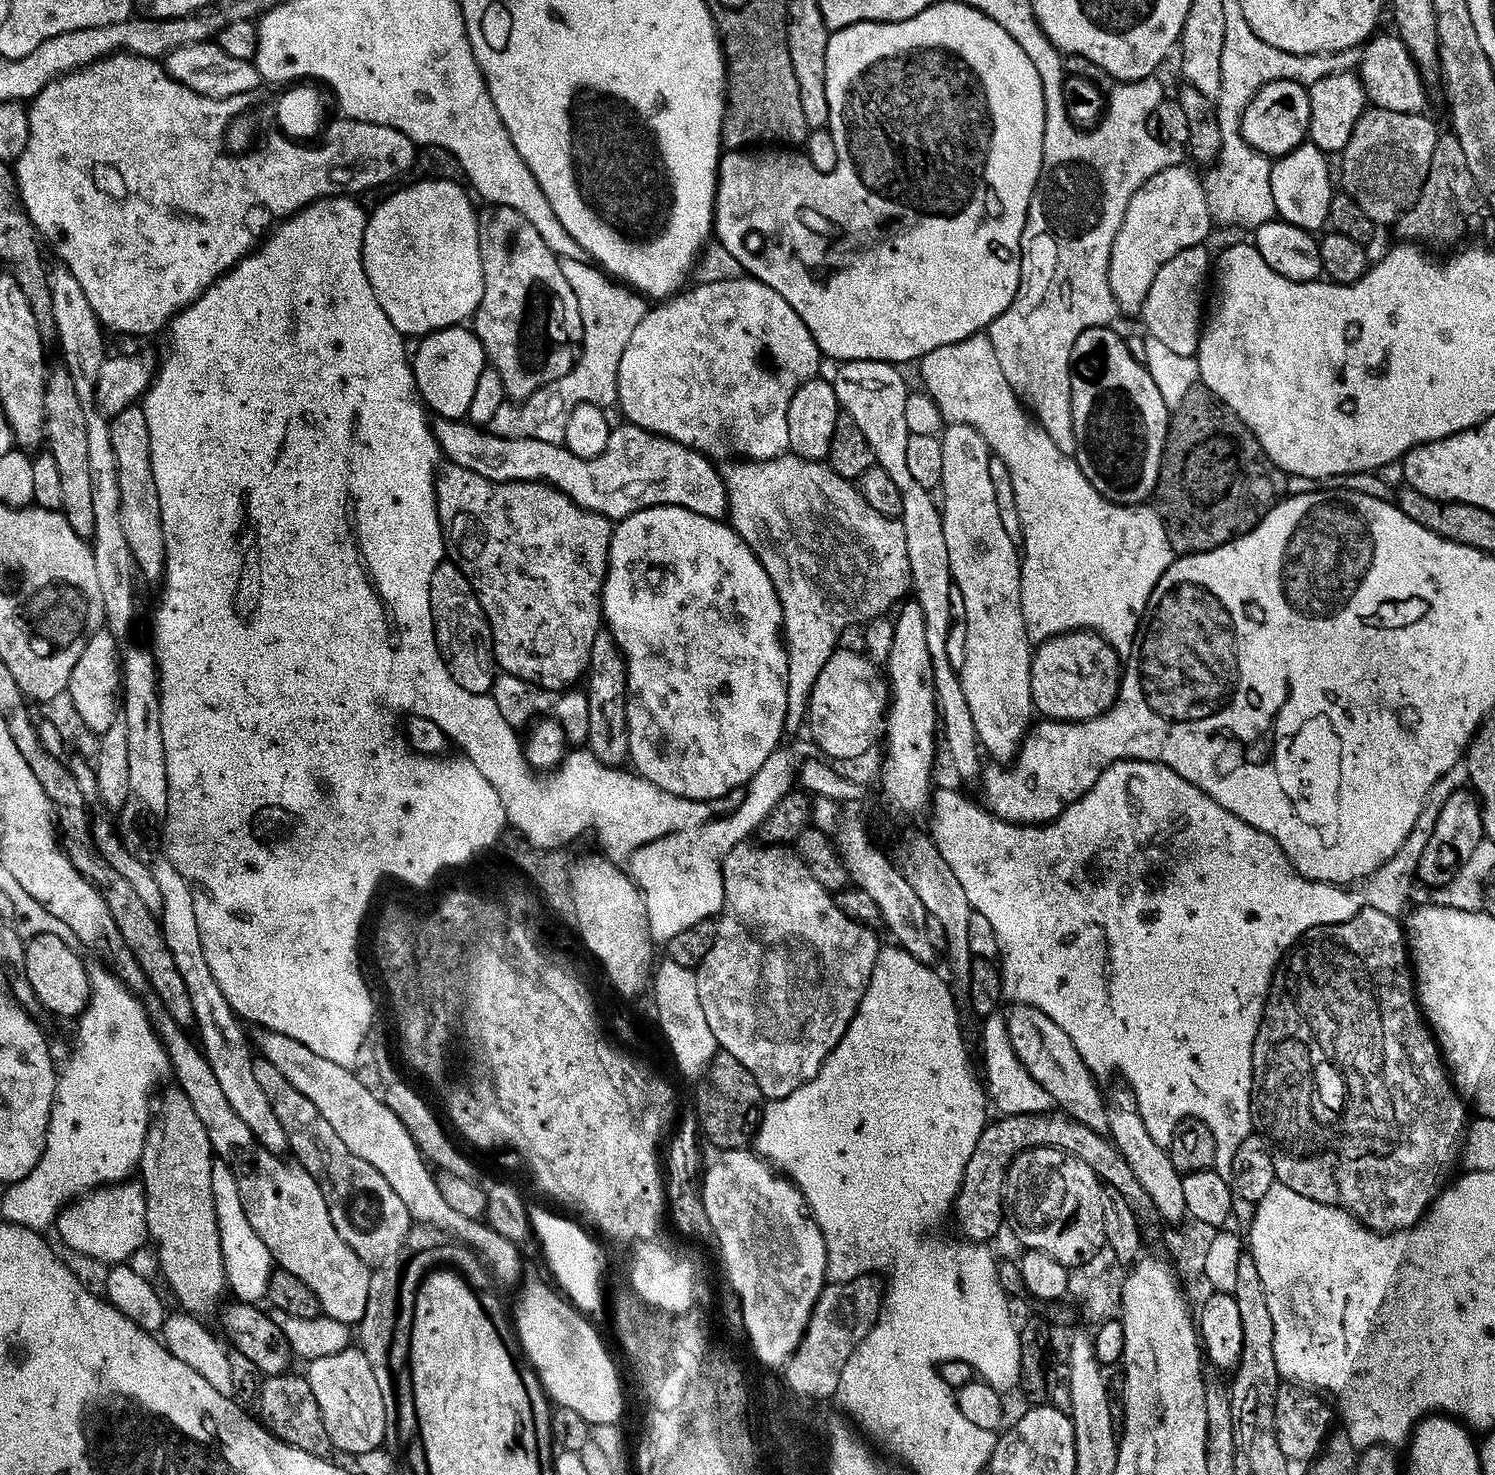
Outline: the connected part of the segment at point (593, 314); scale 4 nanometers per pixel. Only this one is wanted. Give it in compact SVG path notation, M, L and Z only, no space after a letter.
M559 257L562 274L578 298L578 306L584 323L584 343L576 365L562 378L547 384L525 400L506 402L498 406L490 431L495 436L506 438L538 438L538 442L563 444L566 422L574 406L579 404L599 404L601 406L617 403L618 368L622 362L622 352L630 346L638 322L642 322L646 311L645 297L639 292L617 282L607 272L587 259Z

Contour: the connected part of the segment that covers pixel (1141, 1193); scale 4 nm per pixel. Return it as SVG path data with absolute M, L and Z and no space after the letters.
M1059 1110L1051 1112L1019 1112L1004 1114L1001 1120L985 1123L982 1134L976 1143L970 1162L966 1162L964 1177L960 1183L960 1193L956 1195L954 1217L960 1223L965 1237L972 1242L988 1242L991 1236L1005 1223L1004 1183L1012 1160L1025 1148L1046 1148L1055 1146L1064 1149L1071 1156L1086 1162L1101 1181L1114 1186L1124 1194L1126 1201L1137 1214L1153 1211L1150 1194L1142 1188L1142 1182L1134 1176L1130 1162L1122 1156L1118 1146L1103 1132L1090 1130L1090 1126L1080 1122L1070 1114Z

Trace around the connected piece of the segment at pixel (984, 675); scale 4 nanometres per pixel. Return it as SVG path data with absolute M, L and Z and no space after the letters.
M948 424L940 436L942 446L942 478L940 479L939 491L944 492L942 496L942 530L946 534L946 554L950 554L950 570L952 571L952 583L958 593L958 600L964 603L964 669L959 669L960 685L962 694L970 706L970 718L974 718L974 730L980 740L981 749L992 755L991 759L996 762L1008 762L1020 751L1020 744L1034 720L1034 709L1032 707L1032 691L1030 690L1030 666L1032 665L1033 645L1030 643L1028 627L1024 624L1022 614L1022 598L1020 597L1020 561L1021 553L1018 551L1017 541L1006 534L1002 526L1002 518L998 515L998 502L994 498L994 482L990 478L990 455L988 443L969 424Z

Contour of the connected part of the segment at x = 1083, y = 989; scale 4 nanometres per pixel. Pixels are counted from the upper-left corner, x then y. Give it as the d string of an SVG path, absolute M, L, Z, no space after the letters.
M1149 760L1116 761L1104 769L1098 782L1094 782L1089 792L1079 796L1074 803L1062 810L1060 816L1048 821L1047 824L1011 824L1009 820L998 820L979 803L976 805L974 801L967 800L962 793L955 792L952 788L937 787L930 796L930 809L932 808L930 834L938 850L951 864L965 886L973 911L980 912L989 919L1000 939L1004 996L1017 1004L1034 1006L1042 1010L1042 1014L1058 1022L1058 1026L1066 1030L1070 1042L1074 1042L1078 1054L1094 1074L1112 1072L1115 1068L1124 1072L1125 1078L1128 1079L1127 1091L1134 1097L1135 1110L1142 1118L1142 1122L1146 1122L1146 1130L1150 1130L1150 1138L1154 1138L1158 1146L1168 1147L1178 1121L1191 1118L1206 1122L1206 1126L1210 1126L1210 1134L1214 1134L1216 1139L1214 1171L1231 1181L1234 1154L1237 1153L1242 1140L1248 1137L1254 1128L1252 1051L1260 1019L1264 1016L1268 989L1272 986L1277 968L1292 945L1315 924L1346 922L1354 918L1358 910L1367 907L1380 908L1383 912L1393 914L1399 913L1399 908L1404 904L1404 888L1400 885L1400 880L1408 880L1411 876L1413 879L1417 875L1420 859L1426 850L1426 842L1434 830L1434 822L1438 822L1438 814L1444 800L1449 792L1459 789L1463 785L1460 783L1467 780L1468 766L1464 762L1455 764L1445 776L1440 777L1439 782L1432 787L1428 801L1422 806L1422 814L1418 814L1418 822L1414 822L1414 830L1410 830L1398 854L1384 863L1382 876L1388 879L1388 884L1369 883L1364 886L1369 888L1364 888L1361 892L1352 892L1356 890L1301 875L1299 869L1288 860L1288 855L1280 849L1278 842L1270 838L1270 834L1242 822L1242 818L1218 806L1214 798L1198 790L1198 786L1186 782L1186 778L1182 778L1165 764L1155 764Z

